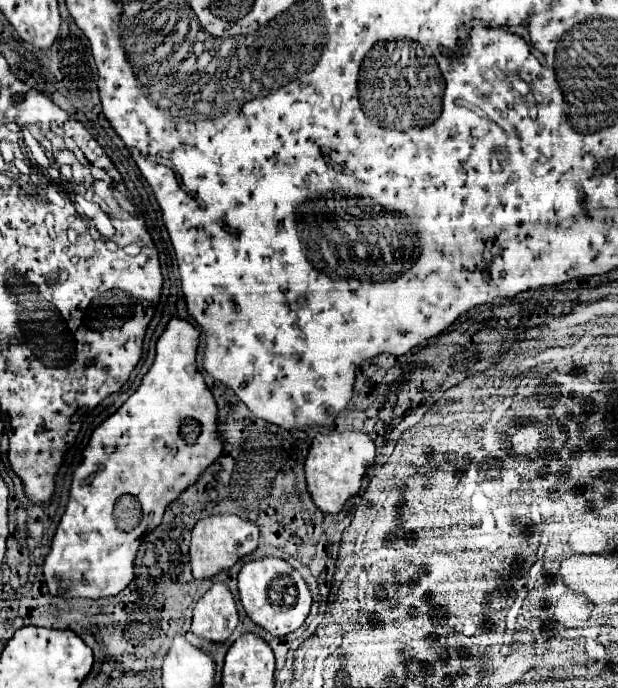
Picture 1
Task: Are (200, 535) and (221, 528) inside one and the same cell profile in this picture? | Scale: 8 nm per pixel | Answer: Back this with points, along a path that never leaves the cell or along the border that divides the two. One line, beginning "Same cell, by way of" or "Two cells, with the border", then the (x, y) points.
Same cell, by way of (210, 531)

